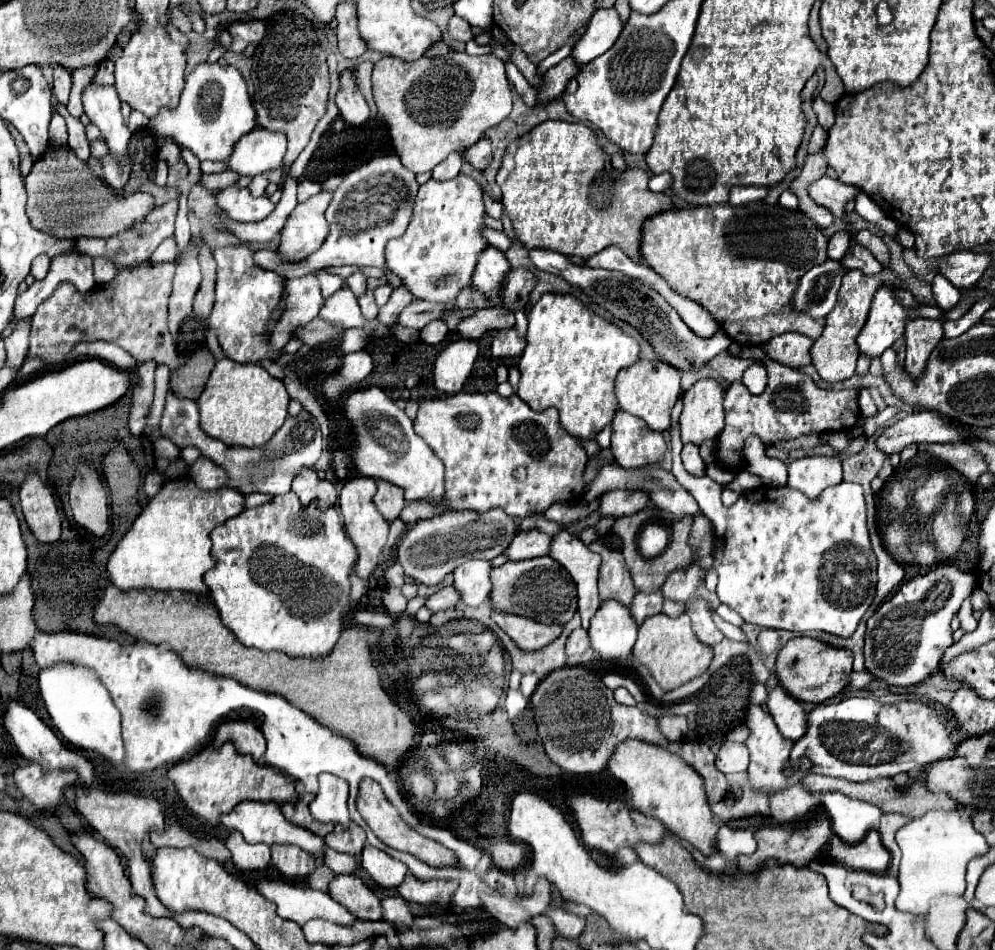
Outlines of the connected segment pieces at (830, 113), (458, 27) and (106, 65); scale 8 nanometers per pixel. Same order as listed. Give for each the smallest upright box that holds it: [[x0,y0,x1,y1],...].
[[813,98,835,132],[447,16,473,42],[93,62,115,84]]

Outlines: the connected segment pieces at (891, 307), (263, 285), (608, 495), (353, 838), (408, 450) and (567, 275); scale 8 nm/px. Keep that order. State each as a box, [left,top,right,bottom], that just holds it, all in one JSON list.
[[857,284,945,358],[209,244,285,362],[601,488,649,516],[325,822,365,856],[343,388,445,504],[529,250,731,372]]

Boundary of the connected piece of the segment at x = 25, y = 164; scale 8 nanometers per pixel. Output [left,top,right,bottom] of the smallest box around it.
[9,130,33,178]

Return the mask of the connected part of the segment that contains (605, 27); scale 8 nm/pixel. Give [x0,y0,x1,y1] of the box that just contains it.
[571,8,623,66]

